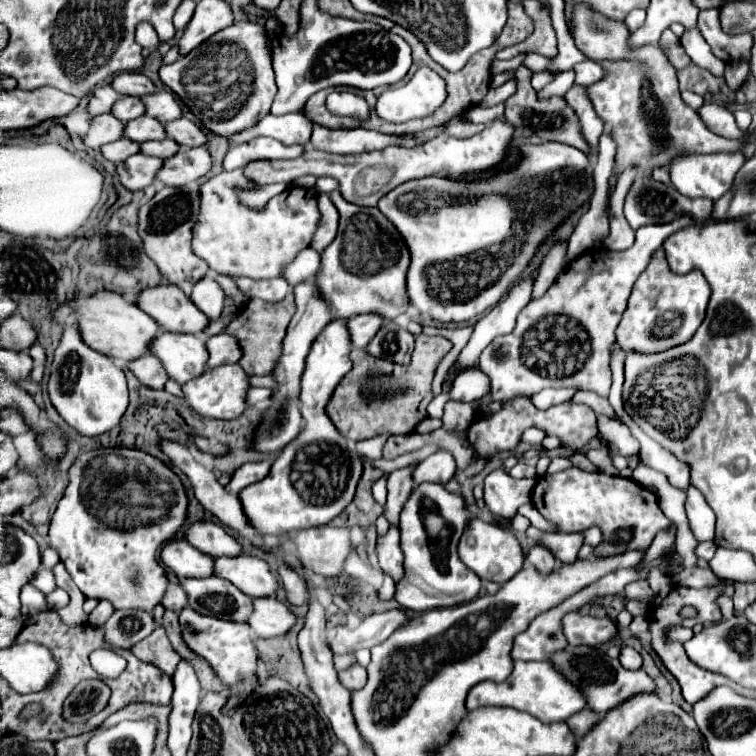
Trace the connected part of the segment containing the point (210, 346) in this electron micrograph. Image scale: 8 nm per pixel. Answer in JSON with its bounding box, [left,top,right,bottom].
[207,332,241,370]

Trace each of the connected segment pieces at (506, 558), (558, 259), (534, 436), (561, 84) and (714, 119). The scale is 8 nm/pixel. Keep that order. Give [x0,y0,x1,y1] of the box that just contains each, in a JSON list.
[[457,518,525,584],[533,240,567,298],[523,428,547,444],[539,70,573,98],[699,102,743,138]]

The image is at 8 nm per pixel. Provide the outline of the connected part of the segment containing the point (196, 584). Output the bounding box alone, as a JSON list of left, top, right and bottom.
[179,578,251,622]

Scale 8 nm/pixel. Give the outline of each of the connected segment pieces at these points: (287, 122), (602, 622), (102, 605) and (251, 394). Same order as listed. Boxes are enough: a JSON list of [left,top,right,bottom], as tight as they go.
[[227,112,313,146],[563,612,617,646],[89,600,115,626],[247,388,271,406]]

